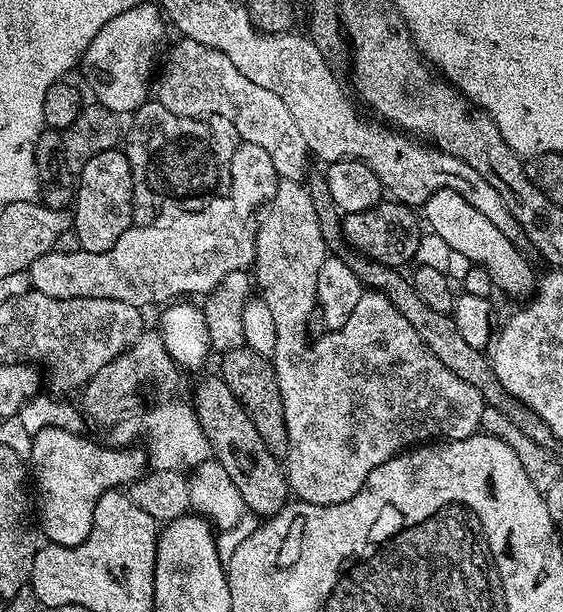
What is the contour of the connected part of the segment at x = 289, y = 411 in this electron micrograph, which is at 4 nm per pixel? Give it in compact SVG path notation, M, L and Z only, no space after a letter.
M280 179L277 183L275 196L269 202L257 227L255 256L251 270L255 275L255 286L259 291L259 297L267 304L267 308L271 308L271 317L275 319L275 352L271 355L271 361L279 384L279 396L283 396L283 416L287 420L289 452L283 459L283 465L289 479L289 489L294 499L307 504L330 506L331 504L343 504L343 500L351 500L351 496L355 496L355 492L359 492L365 487L367 476L371 476L371 472L375 472L375 468L379 468L379 464L387 464L387 460L391 460L397 454L403 454L418 444L429 444L434 440L454 442L478 433L483 408L487 403L479 391L471 388L471 384L467 384L467 380L459 380L459 376L455 376L455 372L451 372L451 368L445 367L431 353L427 344L423 344L419 332L415 332L415 328L411 328L411 324L404 318L403 312L399 312L399 308L395 308L395 304L391 304L391 300L387 300L387 296L376 292L362 293L359 304L355 304L355 312L351 312L347 324L343 324L343 328L338 330L322 333L322 338L309 346L309 317L312 314L314 317L315 314L319 264L327 256L325 249L327 249L327 243L321 235L319 216L315 216L315 204L311 204L308 189L301 182Z

